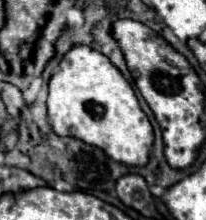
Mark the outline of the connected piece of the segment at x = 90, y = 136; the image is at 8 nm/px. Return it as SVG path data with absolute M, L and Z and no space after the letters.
M75 46L49 80L49 122L57 136L73 136L89 146L101 148L111 160L125 166L145 166L153 146L153 126L141 110L139 100L125 76L111 60L89 48Z

